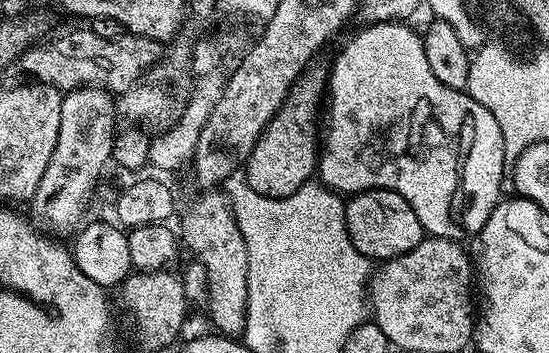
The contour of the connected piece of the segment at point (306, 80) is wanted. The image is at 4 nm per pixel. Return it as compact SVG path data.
M316 56L308 62L298 79L294 81L286 100L263 130L253 152L244 163L243 173L255 192L281 199L292 195L297 188L312 179L318 165L319 147L313 122L318 114L320 117L329 79L330 61L323 59L323 56Z

